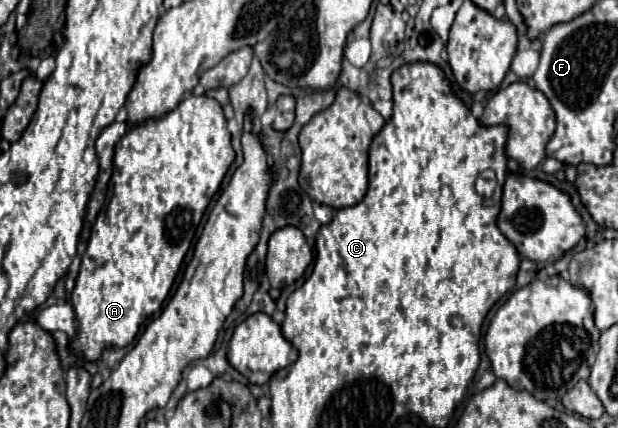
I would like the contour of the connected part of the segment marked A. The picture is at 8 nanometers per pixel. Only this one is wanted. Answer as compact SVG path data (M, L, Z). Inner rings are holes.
M187 95L177 109L169 111L165 117L145 121L121 137L113 155L111 195L91 227L79 277L71 293L71 303L79 321L79 335L73 341L73 351L77 355L95 361L105 347L129 345L139 333L139 327L161 309L195 237L195 229L211 197L221 187L233 159L235 151L231 147L231 133L227 131L223 107L207 95ZM157 217L163 221L163 229L155 223Z

